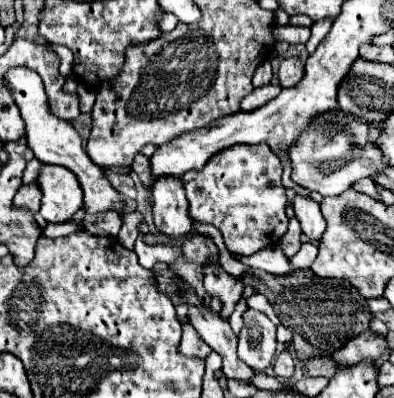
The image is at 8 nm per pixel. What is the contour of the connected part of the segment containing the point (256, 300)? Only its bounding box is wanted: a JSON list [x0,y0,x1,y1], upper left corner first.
[247,293,275,317]

